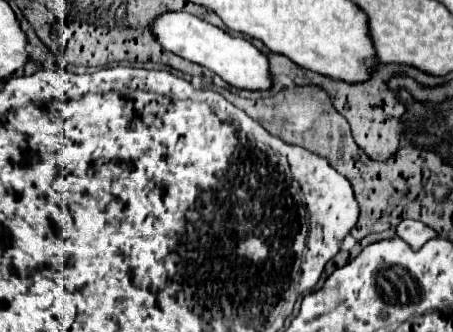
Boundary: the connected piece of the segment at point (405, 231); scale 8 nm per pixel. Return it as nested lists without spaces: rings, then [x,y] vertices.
[[[403,220],[397,226],[397,236],[401,240],[405,240],[411,248],[421,248],[427,240],[435,238],[437,234],[435,234],[435,230],[431,230],[429,226],[425,226],[419,220]]]

